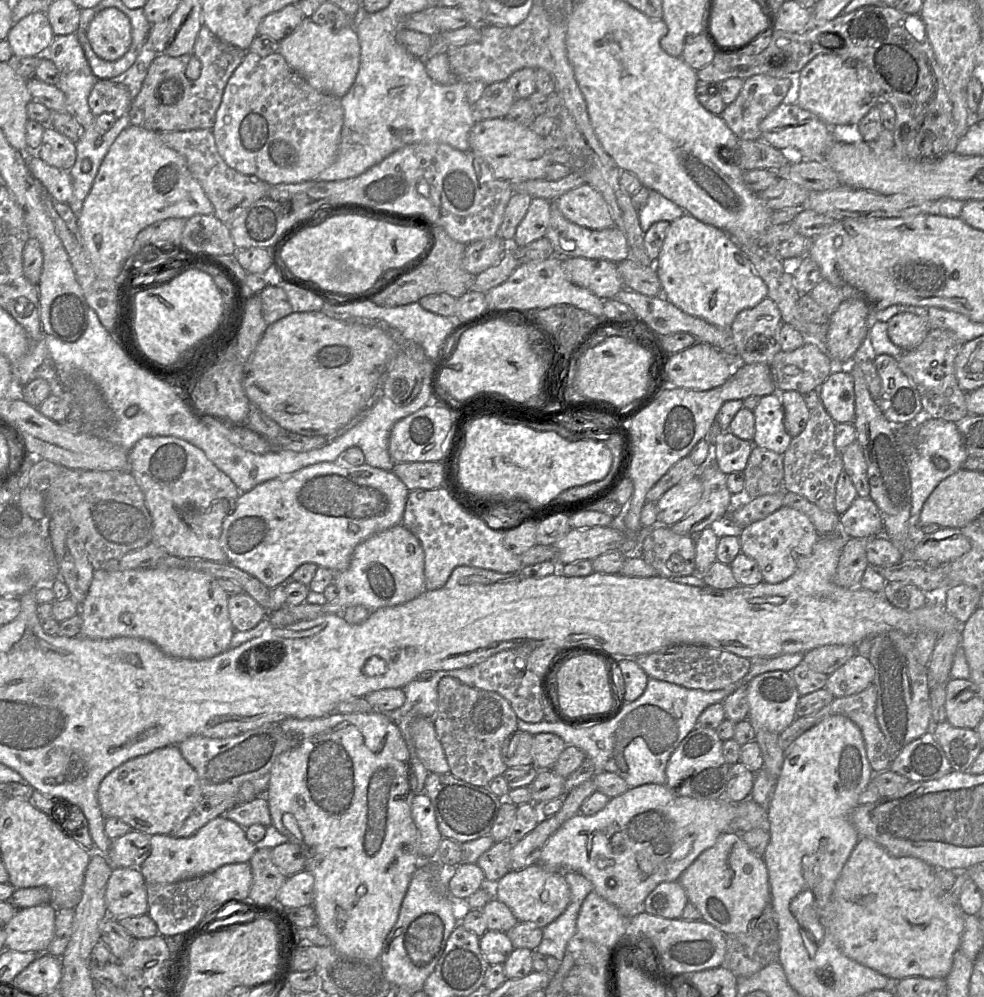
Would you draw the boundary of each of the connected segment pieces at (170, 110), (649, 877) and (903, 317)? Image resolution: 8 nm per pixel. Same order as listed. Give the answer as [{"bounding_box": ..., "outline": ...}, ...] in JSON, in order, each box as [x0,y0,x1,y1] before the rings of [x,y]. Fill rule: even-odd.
[{"bounding_box":[130,24,246,132],"outline":[[[203,24],[191,53],[178,57],[171,57],[165,53],[160,53],[155,57],[143,81],[140,92],[130,106],[130,124],[156,132],[189,131],[195,129],[210,129],[212,131],[224,89],[233,72],[243,61],[246,52],[222,41]],[[193,57],[198,59],[201,64],[200,75],[194,80],[186,75],[187,65]],[[170,78],[180,80],[183,85],[183,94],[176,104],[164,105],[158,98],[158,87],[164,80]]]},{"bounding_box":[537,784,737,917],"outline":[[[644,784],[632,789],[628,789],[628,791],[626,791],[625,793],[623,793],[622,795],[619,795],[617,797],[611,798],[609,800],[609,802],[606,804],[606,806],[600,810],[599,812],[597,812],[596,814],[594,814],[593,816],[585,816],[583,814],[581,814],[580,812],[578,812],[576,815],[574,815],[572,818],[570,818],[569,820],[567,820],[566,822],[564,822],[546,841],[546,843],[544,844],[544,846],[542,847],[541,851],[540,851],[540,855],[539,855],[539,860],[537,864],[540,864],[541,866],[547,868],[547,869],[558,869],[561,871],[577,871],[579,873],[581,873],[582,875],[584,875],[593,885],[593,890],[602,898],[604,898],[605,900],[607,900],[608,902],[612,903],[613,905],[615,905],[621,912],[622,914],[624,914],[626,917],[630,917],[632,915],[634,915],[637,911],[643,911],[642,906],[643,903],[646,899],[646,897],[649,895],[649,893],[661,882],[670,882],[670,881],[677,881],[679,876],[681,875],[681,873],[687,868],[689,867],[692,862],[706,849],[710,848],[711,846],[713,846],[716,842],[716,840],[718,839],[718,837],[724,833],[727,832],[730,823],[732,822],[732,820],[737,816],[737,804],[730,802],[729,800],[727,800],[725,797],[719,797],[718,799],[714,799],[714,800],[699,800],[699,799],[695,799],[695,798],[691,798],[691,797],[686,797],[686,796],[678,796],[676,795],[671,789],[669,789],[666,785],[662,784]],[[613,878],[616,882],[616,885],[614,887],[610,887],[607,884],[607,879]]]},{"bounding_box":[887,312,930,352],"outline":[[[901,312],[887,321],[887,332],[893,344],[904,352],[917,348],[930,331],[926,320],[918,315]]]}]

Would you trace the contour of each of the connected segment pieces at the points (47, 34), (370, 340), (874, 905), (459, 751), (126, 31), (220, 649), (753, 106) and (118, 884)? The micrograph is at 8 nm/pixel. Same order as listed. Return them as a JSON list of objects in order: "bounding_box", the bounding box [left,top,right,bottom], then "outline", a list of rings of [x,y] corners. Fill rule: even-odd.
[{"bounding_box":[7,12,54,56],"outline":[[[33,12],[13,23],[7,35],[14,55],[36,56],[46,49],[54,38],[52,26],[45,12]]]},{"bounding_box":[242,311,392,437],"outline":[[[322,311],[293,312],[267,326],[260,342],[244,366],[242,382],[244,393],[251,405],[259,408],[285,430],[304,436],[333,437],[339,429],[366,410],[372,400],[376,399],[378,395],[382,395],[383,375],[388,368],[386,366],[386,359],[392,346],[391,335],[391,333],[385,333],[379,328],[341,323],[336,319],[328,317]]]},{"bounding_box":[832,838,964,980],"outline":[[[860,838],[845,863],[833,890],[832,936],[842,953],[891,980],[900,980],[912,976],[946,979],[952,968],[953,957],[959,949],[961,937],[964,932],[964,912],[959,904],[946,903],[946,891],[939,886],[935,873],[936,868],[918,858],[894,857],[872,839]]]},{"bounding_box":[434,677,518,787],"outline":[[[452,677],[442,678],[437,691],[434,726],[450,773],[472,785],[487,787],[493,778],[503,775],[508,768],[502,761],[501,747],[505,739],[518,730],[518,717],[500,694],[467,686]]]},{"bounding_box":[87,7,131,61],"outline":[[[108,7],[95,15],[90,22],[87,35],[98,57],[105,61],[116,61],[130,48],[131,22],[118,8]]]},{"bounding_box":[78,567,235,658],"outline":[[[97,567],[88,594],[79,606],[78,613],[82,619],[79,636],[90,639],[140,638],[152,642],[174,658],[212,658],[230,649],[230,641],[235,632],[229,618],[228,598],[217,579],[192,569],[150,567],[106,571]]]},{"bounding_box":[720,75,794,140],"outline":[[[753,75],[744,80],[739,95],[731,104],[726,105],[720,116],[738,139],[758,140],[761,137],[761,121],[782,103],[793,82],[794,77]]]},{"bounding_box":[106,868,148,919],"outline":[[[113,868],[106,886],[106,908],[114,919],[148,913],[147,883],[139,868]]]}]

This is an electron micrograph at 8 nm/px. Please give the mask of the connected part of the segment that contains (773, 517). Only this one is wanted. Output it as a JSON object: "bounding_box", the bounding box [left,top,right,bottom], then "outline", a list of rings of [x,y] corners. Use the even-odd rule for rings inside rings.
{"bounding_box":[736,506,820,584],"outline":[[[786,506],[736,532],[739,535],[741,552],[757,562],[763,581],[770,584],[781,583],[791,577],[800,560],[812,553],[815,543],[820,538],[805,514]]]}

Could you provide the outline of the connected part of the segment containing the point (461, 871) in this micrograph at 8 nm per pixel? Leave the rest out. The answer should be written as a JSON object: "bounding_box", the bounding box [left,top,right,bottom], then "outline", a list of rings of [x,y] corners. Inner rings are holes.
{"bounding_box":[448,864,486,900],"outline":[[[459,864],[449,870],[448,890],[451,897],[466,900],[483,886],[486,886],[483,870],[476,864]]]}

